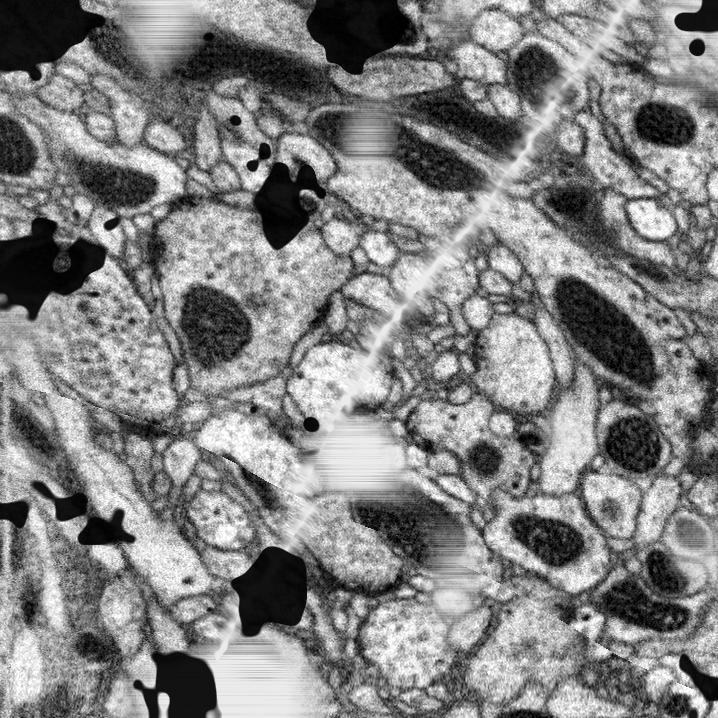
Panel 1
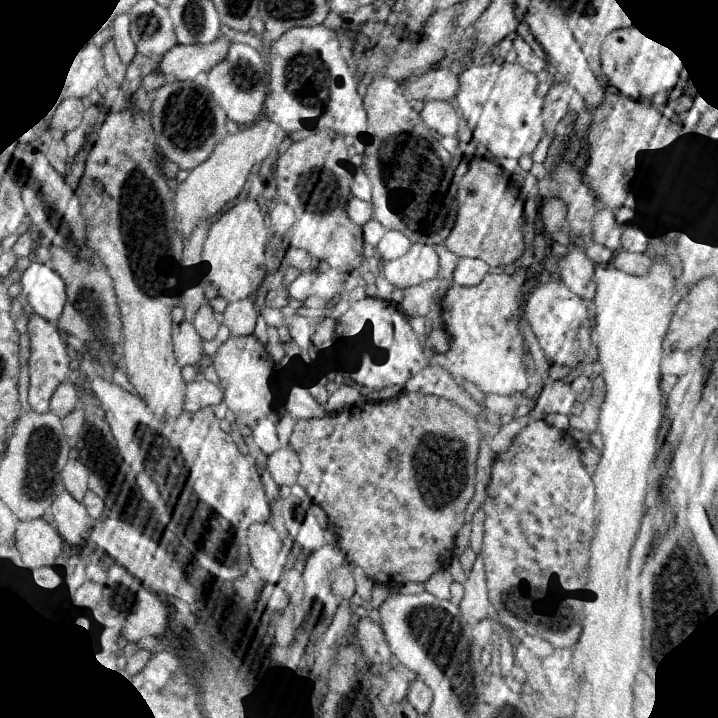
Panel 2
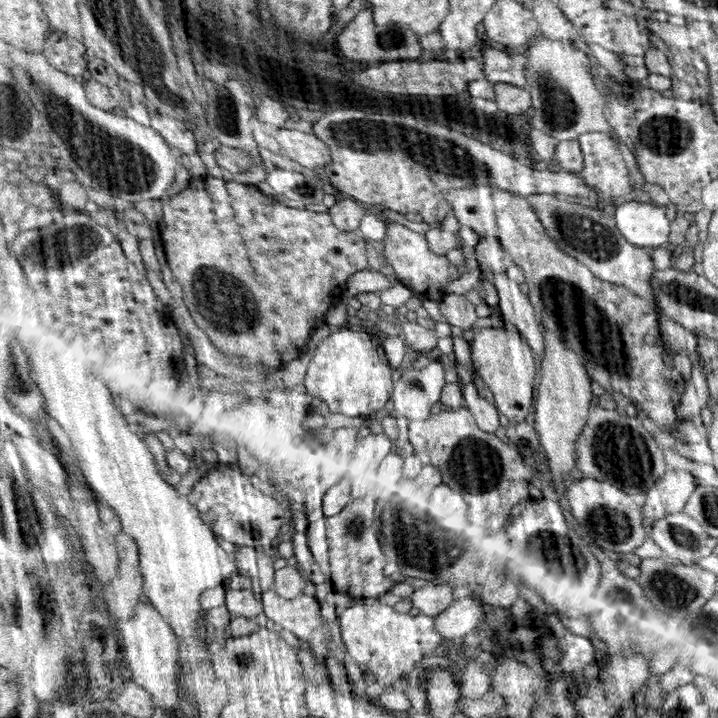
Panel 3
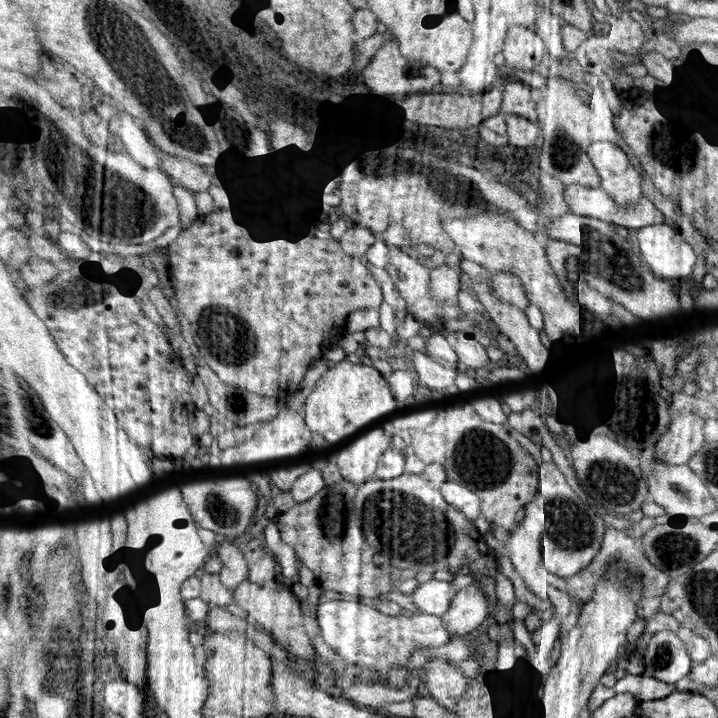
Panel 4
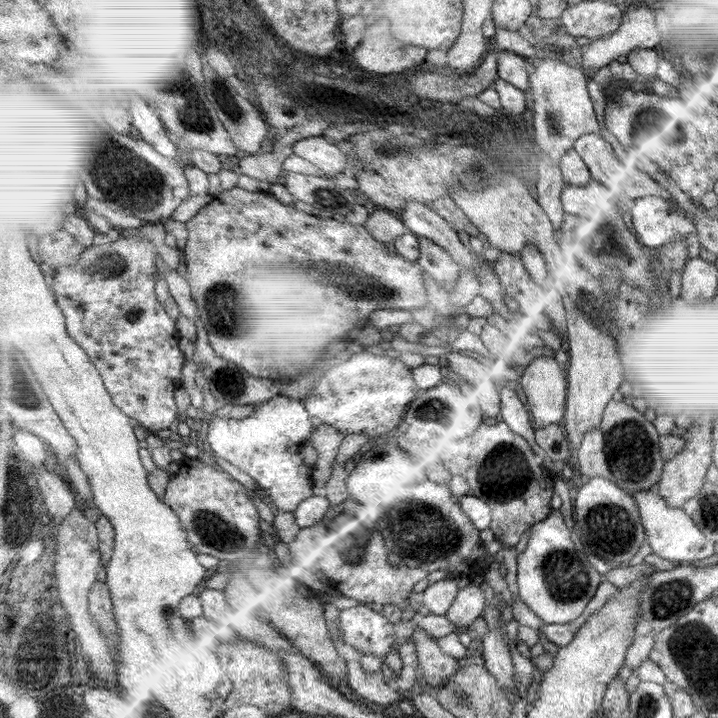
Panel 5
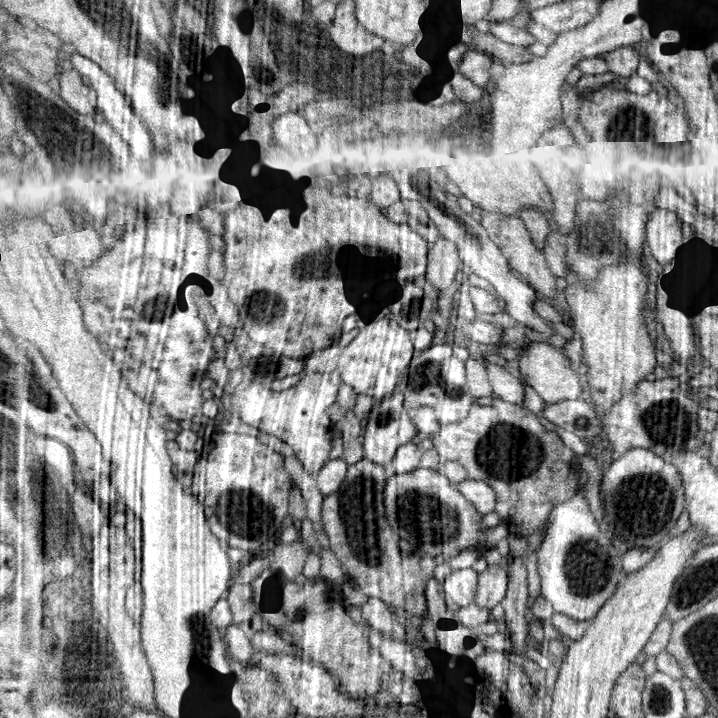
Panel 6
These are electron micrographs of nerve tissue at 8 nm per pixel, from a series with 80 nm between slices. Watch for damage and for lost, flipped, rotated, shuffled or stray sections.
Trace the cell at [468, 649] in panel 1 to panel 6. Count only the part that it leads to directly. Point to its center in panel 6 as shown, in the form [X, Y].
[493, 585]

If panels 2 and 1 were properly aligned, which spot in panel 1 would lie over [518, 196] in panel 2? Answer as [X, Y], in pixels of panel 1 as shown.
[341, 580]

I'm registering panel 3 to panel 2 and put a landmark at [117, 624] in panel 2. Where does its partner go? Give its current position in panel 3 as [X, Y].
[383, 13]

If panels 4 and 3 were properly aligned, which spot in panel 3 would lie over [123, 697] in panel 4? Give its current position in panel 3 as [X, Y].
[138, 704]

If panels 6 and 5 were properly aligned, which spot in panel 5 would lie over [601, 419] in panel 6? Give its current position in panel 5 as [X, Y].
[574, 442]

